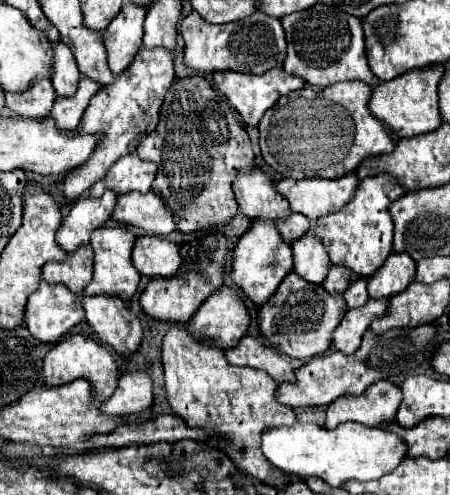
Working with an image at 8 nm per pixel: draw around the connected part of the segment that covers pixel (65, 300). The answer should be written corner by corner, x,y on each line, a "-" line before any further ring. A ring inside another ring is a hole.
40,282
38,290
28,298
26,326
40,342
58,342
72,326
84,320
80,298
68,288

